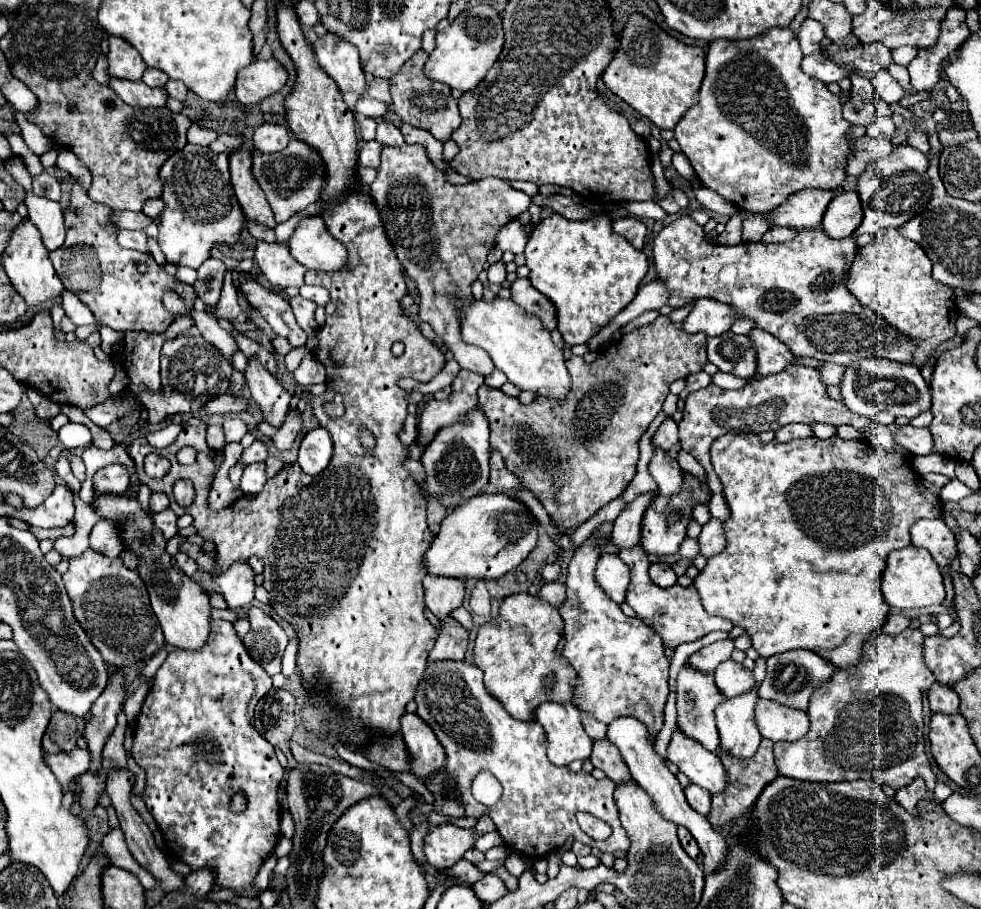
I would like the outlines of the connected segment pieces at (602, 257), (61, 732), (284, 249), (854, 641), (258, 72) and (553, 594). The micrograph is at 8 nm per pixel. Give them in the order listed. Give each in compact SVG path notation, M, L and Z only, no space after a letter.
M553 214L535 226L523 254L531 270L531 284L557 306L559 332L569 346L589 342L619 310L623 310L635 298L639 282L647 272L647 256L641 250L633 250L619 234L613 234L607 214L589 222L573 222L561 218L561 214Z
M53 712L43 738L43 752L47 754L69 752L75 746L77 738L83 734L83 730L85 730L85 722L81 722L81 718Z
M259 240L255 244L255 262L273 286L301 288L305 284L303 276L305 276L307 268L301 266L291 256L289 244L285 244L285 242L271 242L269 244L269 242Z
M749 432L725 434L713 442L711 462L723 484L723 496L731 508L731 516L727 522L723 522L723 530L727 536L727 548L719 556L709 558L705 570L701 570L699 576L693 580L693 586L697 588L697 592L701 596L705 612L711 616L729 618L735 626L743 626L753 642L753 648L763 658L769 658L773 654L781 654L787 650L795 650L795 648L807 648L807 650L817 652L819 656L827 658L837 668L847 668L847 666L857 664L861 658L863 642L867 638L871 638L873 632L879 630L879 626L883 624L883 620L889 614L889 604L885 602L881 588L879 588L879 576L885 568L885 560L891 550L899 550L899 548L905 548L911 544L909 528L913 522L917 522L921 518L939 518L941 516L943 508L941 508L939 496L933 494L931 490L927 492L925 486L921 490L917 474L911 470L911 466L907 464L907 460L901 454L887 454L885 450L881 450L869 442L843 440L839 436L833 436L827 440L811 436L811 438L803 438L803 440L791 440L785 444L775 442L775 440L769 444L763 444L757 434L749 434Z
M255 60L245 70L239 70L239 74L237 74L237 84L235 84L237 100L241 104L257 104L257 102L269 98L271 94L283 90L283 86L287 84L287 78L289 78L287 70L283 68L281 62L277 62L277 60Z
M547 582L539 590L539 598L543 602L549 602L553 606L559 606L565 600L565 584L561 584L561 582Z

